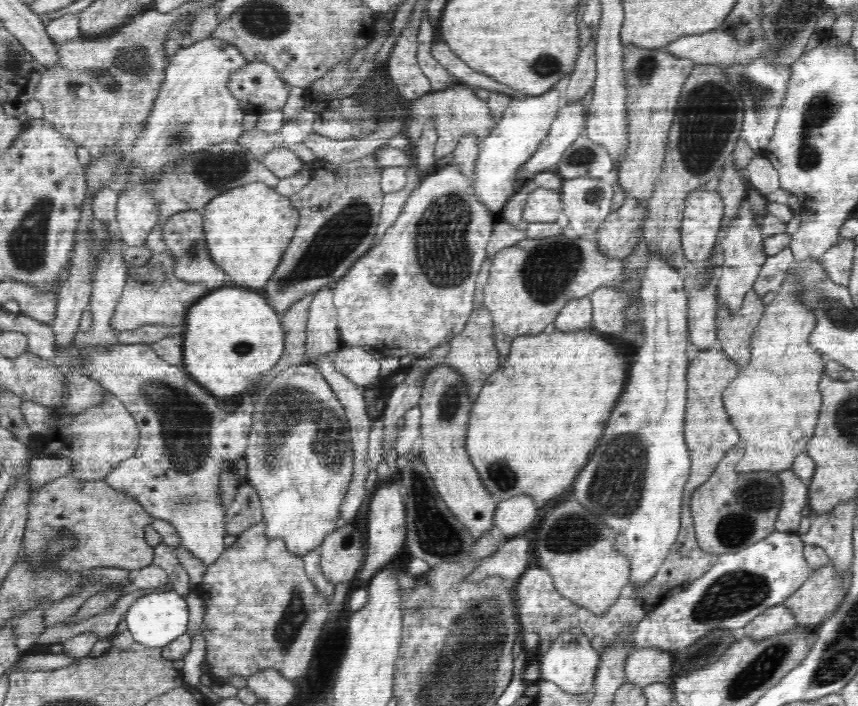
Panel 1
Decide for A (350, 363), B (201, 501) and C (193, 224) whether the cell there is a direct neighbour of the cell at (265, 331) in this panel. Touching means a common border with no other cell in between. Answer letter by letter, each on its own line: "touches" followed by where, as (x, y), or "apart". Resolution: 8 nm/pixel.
A: apart
B: touches (198, 383)
C: touches (218, 287)

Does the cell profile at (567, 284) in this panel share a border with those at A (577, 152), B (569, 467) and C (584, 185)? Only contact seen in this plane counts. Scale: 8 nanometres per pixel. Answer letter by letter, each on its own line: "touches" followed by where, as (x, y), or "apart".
A: apart
B: touches (523, 334)
C: touches (576, 234)

